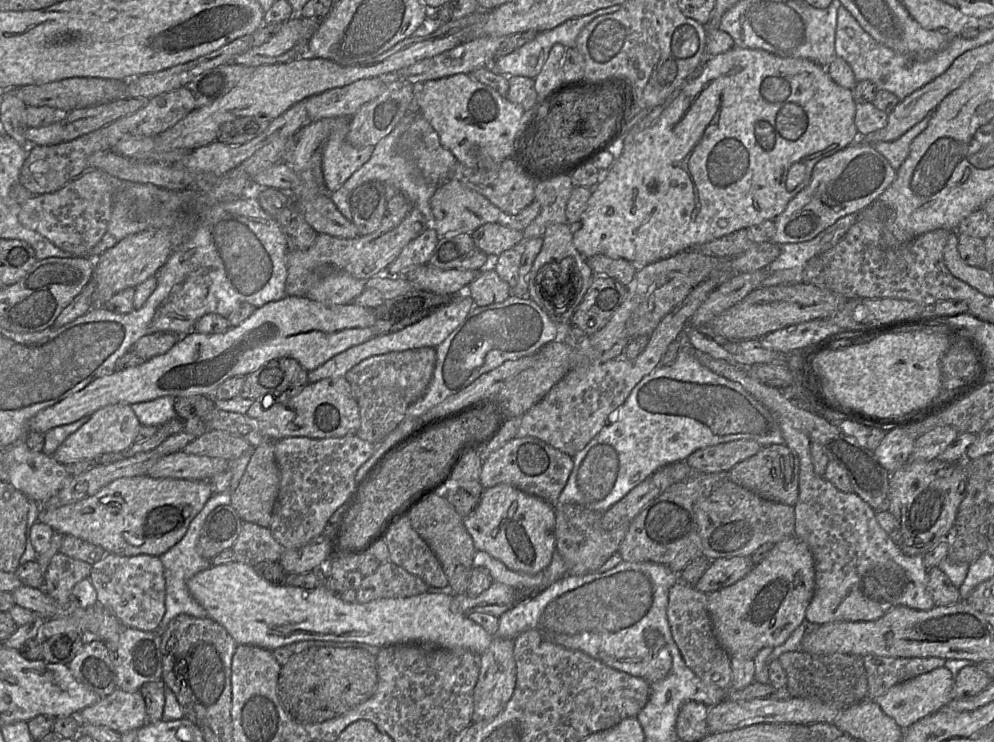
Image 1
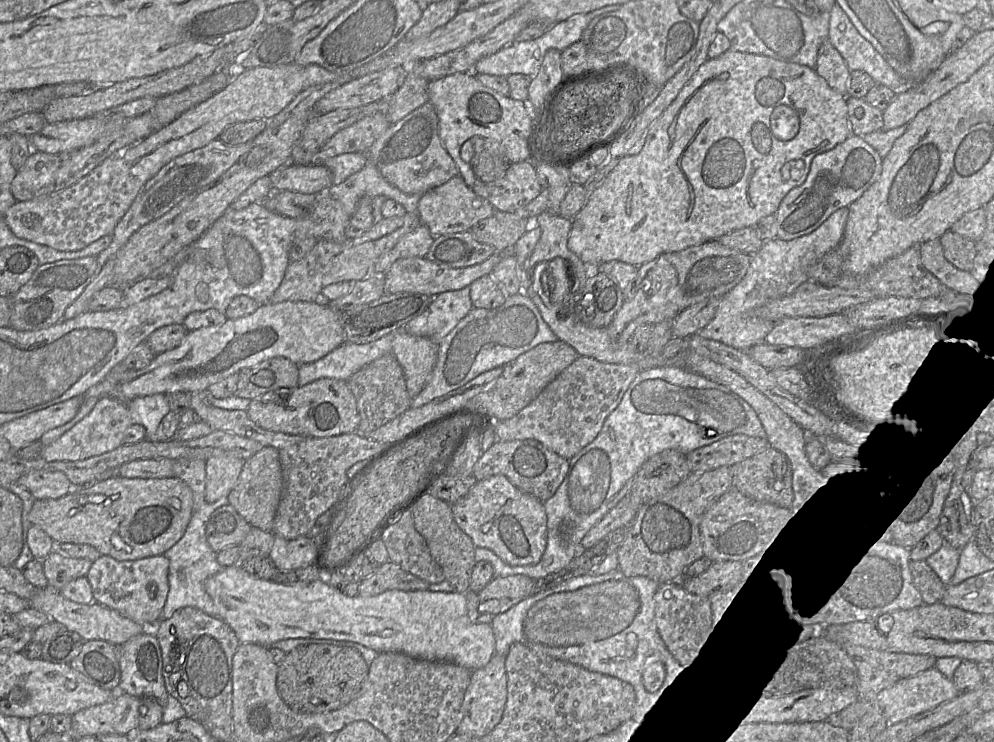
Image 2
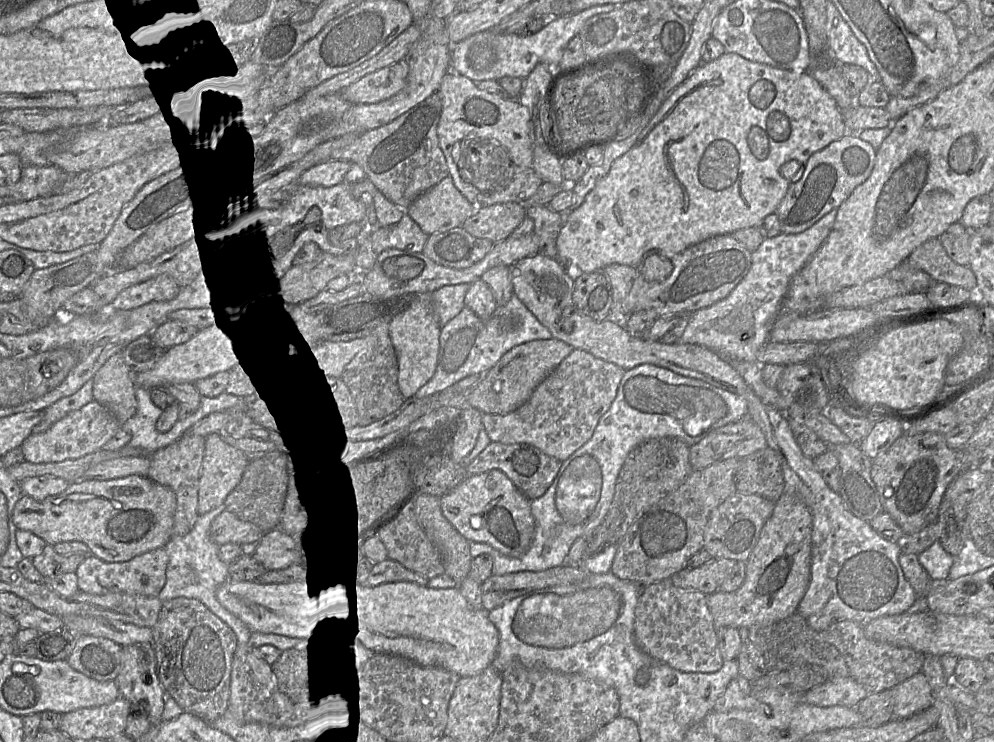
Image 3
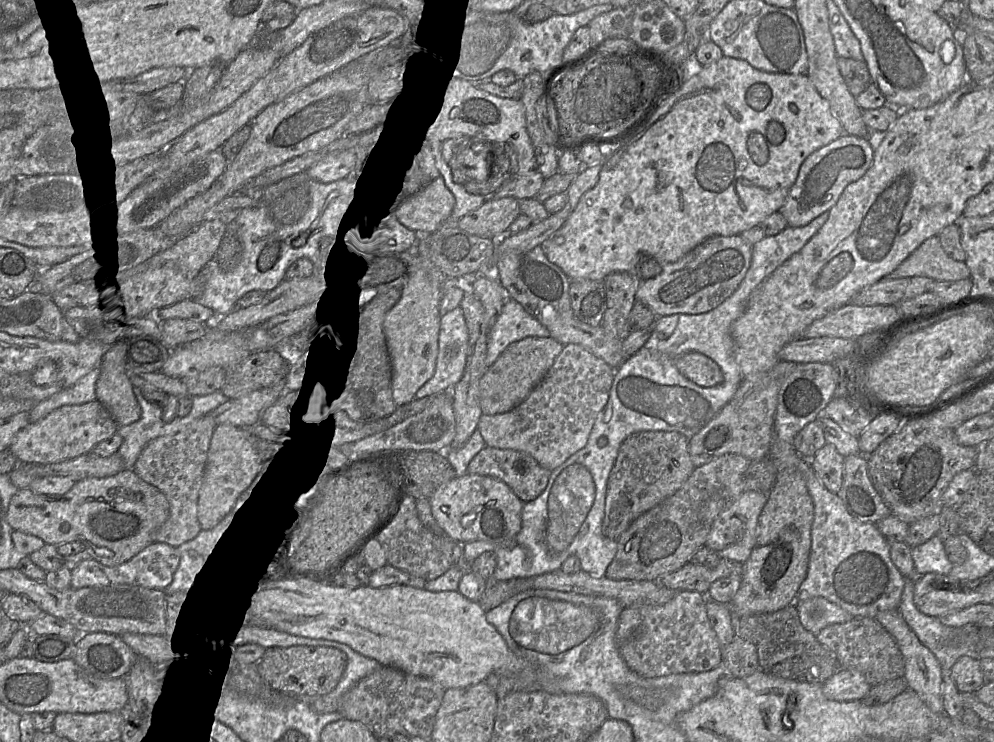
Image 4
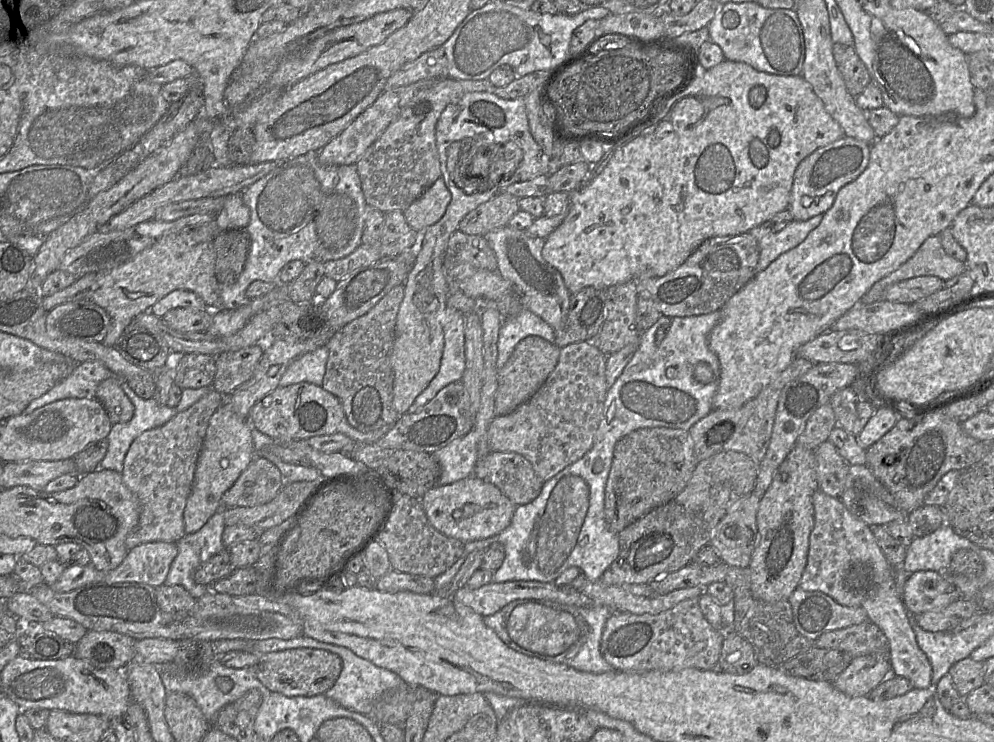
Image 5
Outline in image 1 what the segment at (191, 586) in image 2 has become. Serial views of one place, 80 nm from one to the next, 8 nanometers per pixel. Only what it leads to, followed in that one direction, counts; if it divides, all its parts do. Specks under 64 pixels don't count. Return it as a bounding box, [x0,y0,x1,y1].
[155,490,231,635]

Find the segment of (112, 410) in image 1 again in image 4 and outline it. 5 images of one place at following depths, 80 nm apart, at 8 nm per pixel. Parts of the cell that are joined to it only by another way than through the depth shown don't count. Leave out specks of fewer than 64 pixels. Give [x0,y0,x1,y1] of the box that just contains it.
[8,400,119,464]

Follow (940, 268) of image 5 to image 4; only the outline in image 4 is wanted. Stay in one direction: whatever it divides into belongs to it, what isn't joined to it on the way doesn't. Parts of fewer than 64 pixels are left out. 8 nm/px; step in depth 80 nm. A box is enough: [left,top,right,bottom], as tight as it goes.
[889,236,970,281]

